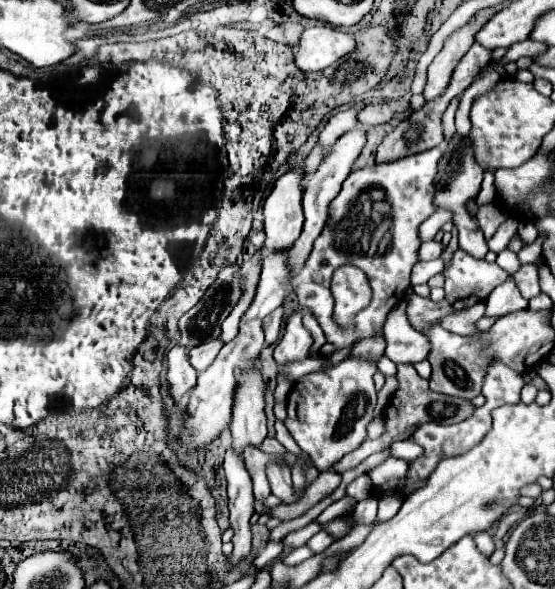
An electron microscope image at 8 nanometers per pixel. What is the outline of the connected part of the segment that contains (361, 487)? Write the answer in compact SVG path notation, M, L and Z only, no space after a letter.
M360 475L360 477L356 477L350 485L348 485L348 489L346 489L346 493L352 497L352 499L356 499L356 501L360 501L360 499L364 499L364 497L368 497L370 495L370 489L372 489L372 481L370 481L370 475Z

